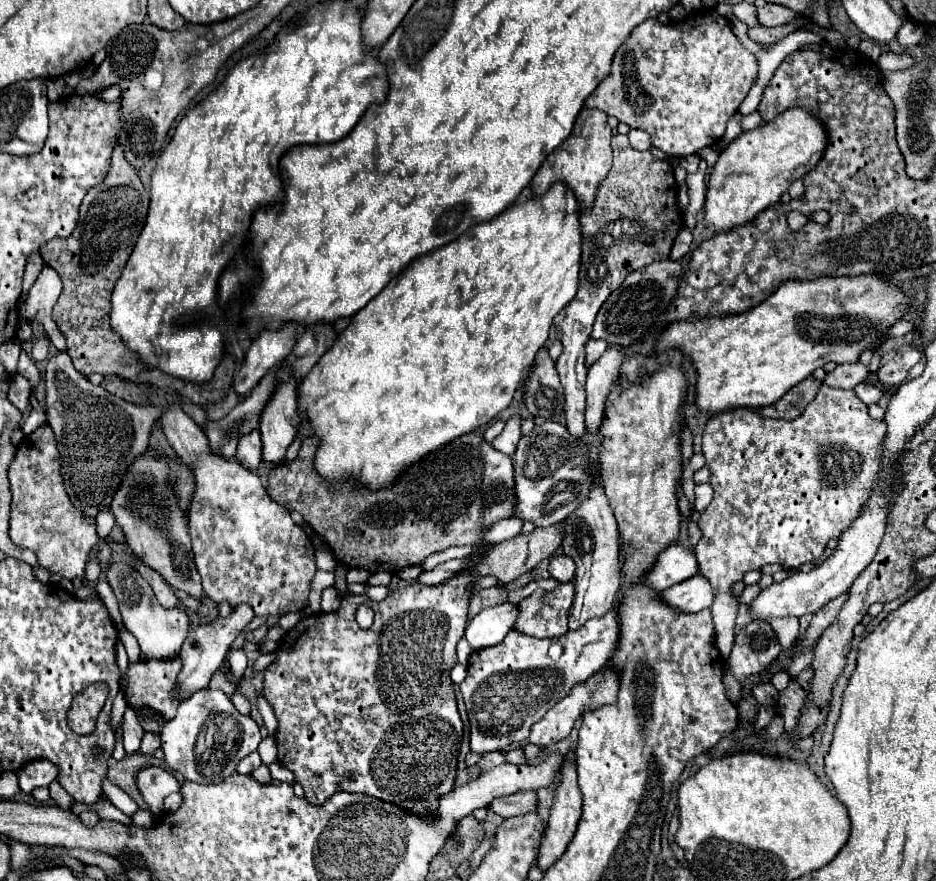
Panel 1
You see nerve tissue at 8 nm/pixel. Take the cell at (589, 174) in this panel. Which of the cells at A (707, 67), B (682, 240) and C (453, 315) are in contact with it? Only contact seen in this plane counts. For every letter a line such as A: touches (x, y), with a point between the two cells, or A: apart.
A: touches (597, 109)
B: apart
C: touches (567, 186)

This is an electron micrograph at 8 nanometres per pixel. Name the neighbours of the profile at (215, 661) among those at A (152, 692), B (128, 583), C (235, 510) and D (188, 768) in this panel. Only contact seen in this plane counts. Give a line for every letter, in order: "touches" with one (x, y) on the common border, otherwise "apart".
A: touches (177, 677)
B: touches (184, 640)
C: touches (247, 606)
D: touches (193, 693)

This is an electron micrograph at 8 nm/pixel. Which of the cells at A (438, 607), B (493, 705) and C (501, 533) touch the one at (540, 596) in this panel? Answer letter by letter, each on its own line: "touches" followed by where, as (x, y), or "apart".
A: apart
B: touches (538, 637)
C: apart

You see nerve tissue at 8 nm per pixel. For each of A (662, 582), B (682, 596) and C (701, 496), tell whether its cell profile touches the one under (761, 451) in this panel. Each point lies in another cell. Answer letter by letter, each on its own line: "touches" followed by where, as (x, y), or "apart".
A: touches (696, 559)
B: touches (712, 585)
C: touches (712, 497)

